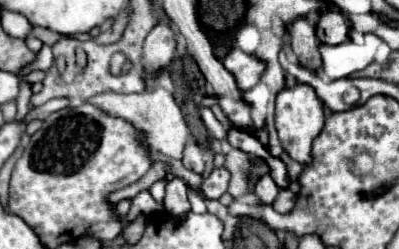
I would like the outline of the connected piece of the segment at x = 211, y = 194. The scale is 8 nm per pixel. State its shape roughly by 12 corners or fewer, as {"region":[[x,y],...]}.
{"region":[[214,168],[196,190],[204,198],[226,192],[230,172]]}

